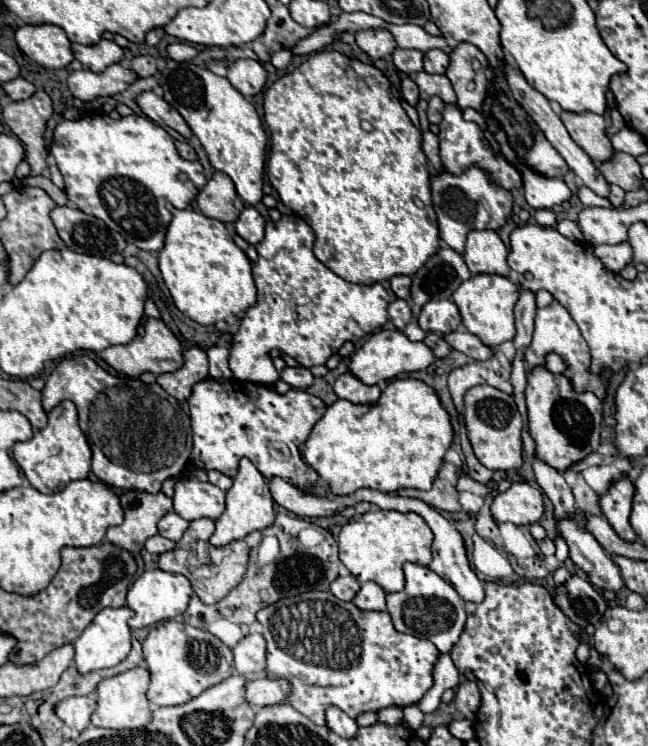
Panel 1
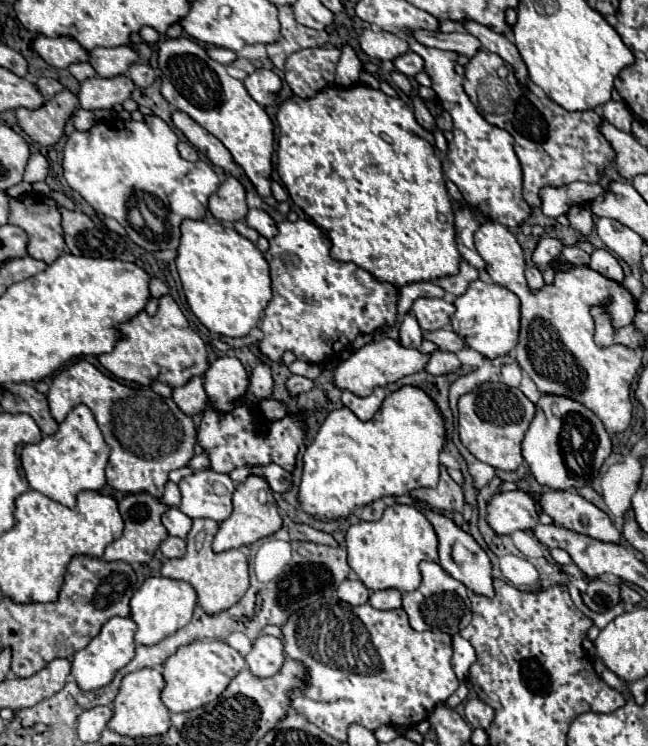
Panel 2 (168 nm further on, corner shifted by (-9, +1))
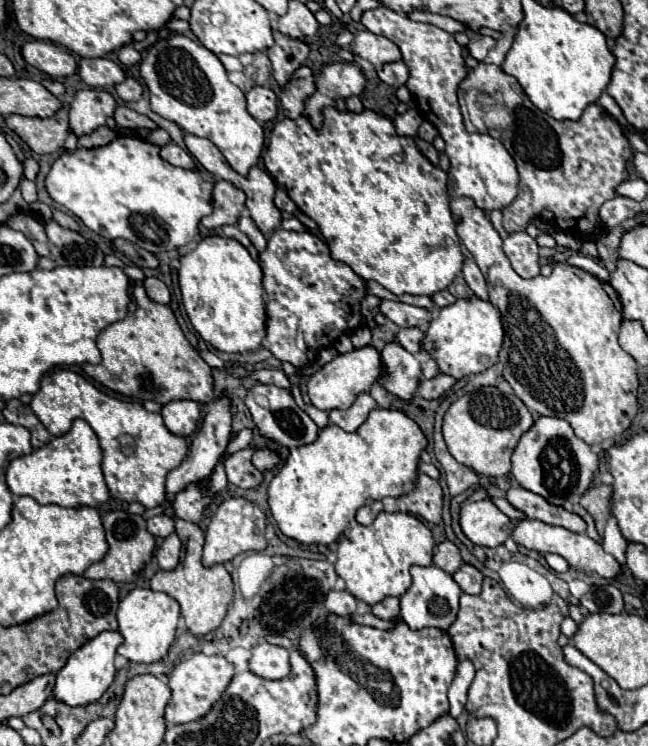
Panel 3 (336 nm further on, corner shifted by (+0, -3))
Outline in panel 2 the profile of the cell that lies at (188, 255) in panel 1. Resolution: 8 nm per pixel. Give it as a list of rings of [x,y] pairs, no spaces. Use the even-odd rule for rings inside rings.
[[[183,221],[177,271],[195,317],[209,331],[225,337],[249,335],[271,299],[269,265],[261,251],[235,229],[227,229],[219,223]]]

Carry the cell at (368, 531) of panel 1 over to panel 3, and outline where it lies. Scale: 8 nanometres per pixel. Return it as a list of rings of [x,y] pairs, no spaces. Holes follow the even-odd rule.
[[[382,511],[372,525],[352,525],[338,539],[336,573],[346,581],[346,589],[368,605],[382,601],[388,595],[400,597],[412,585],[408,569],[412,565],[432,565],[434,539],[432,531],[414,515]]]

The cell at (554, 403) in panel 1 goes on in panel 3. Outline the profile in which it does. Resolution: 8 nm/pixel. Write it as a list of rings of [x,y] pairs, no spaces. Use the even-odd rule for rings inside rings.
[[[538,417],[534,425],[520,437],[512,453],[512,475],[528,491],[542,495],[548,503],[572,509],[576,499],[590,487],[600,457],[588,443],[576,439],[572,427],[564,419]]]

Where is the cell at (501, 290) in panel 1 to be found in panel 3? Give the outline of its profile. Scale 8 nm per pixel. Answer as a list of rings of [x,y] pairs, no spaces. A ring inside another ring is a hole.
[[[472,295],[470,299],[458,299],[456,303],[440,309],[440,313],[432,319],[426,331],[422,349],[438,361],[440,371],[452,375],[454,379],[462,379],[466,375],[490,369],[498,361],[502,339],[504,329],[500,311],[496,311],[490,301]]]

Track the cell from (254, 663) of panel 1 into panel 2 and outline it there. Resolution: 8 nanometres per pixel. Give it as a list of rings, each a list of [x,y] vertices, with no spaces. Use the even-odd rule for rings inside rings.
[[[261,635],[255,639],[251,653],[245,657],[249,663],[249,669],[257,677],[271,677],[275,675],[283,661],[285,661],[285,651],[283,651],[283,641],[271,635]]]

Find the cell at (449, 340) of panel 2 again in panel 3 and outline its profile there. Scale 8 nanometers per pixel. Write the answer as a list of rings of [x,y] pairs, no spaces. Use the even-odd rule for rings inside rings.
[[[410,327],[410,329],[400,329],[400,333],[396,335],[396,341],[406,349],[410,351],[412,355],[420,355],[424,349],[420,347],[420,343],[424,341],[424,331],[416,329],[416,327]]]

